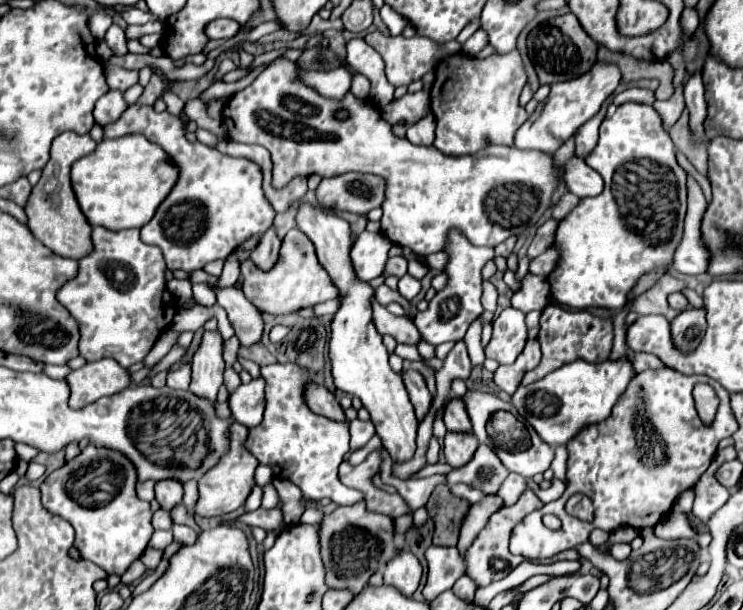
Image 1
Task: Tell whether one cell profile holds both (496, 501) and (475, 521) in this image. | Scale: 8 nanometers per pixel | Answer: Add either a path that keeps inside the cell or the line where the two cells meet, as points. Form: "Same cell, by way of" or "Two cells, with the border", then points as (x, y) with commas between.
Same cell, by way of (484, 510)

